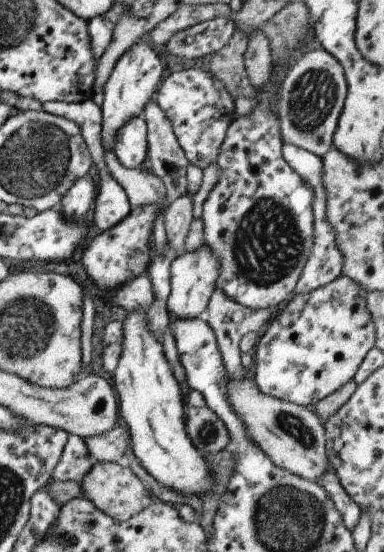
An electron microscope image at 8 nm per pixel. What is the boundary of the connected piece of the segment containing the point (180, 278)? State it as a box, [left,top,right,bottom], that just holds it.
[166,244,221,320]

